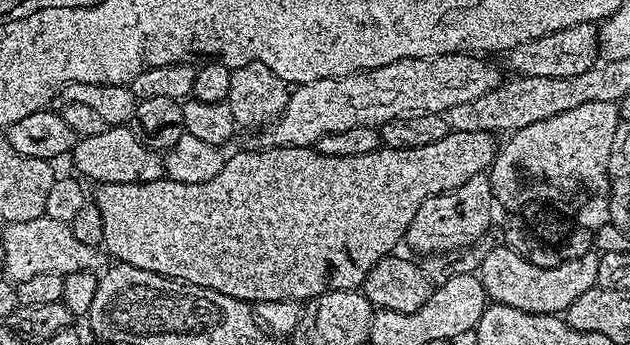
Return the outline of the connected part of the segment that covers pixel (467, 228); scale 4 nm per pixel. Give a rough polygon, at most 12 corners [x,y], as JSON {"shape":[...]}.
{"shape":[[490,175],[421,202],[406,247],[480,243],[497,201]]}

